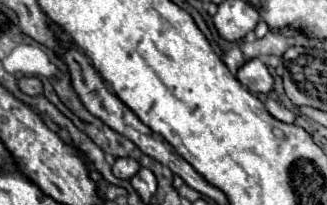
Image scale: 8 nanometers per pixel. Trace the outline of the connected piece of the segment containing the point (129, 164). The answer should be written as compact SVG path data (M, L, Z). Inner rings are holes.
M132 157L116 159L114 165L112 165L112 173L114 173L118 179L130 179L138 169L140 169L140 165L138 165L138 161L132 159Z

